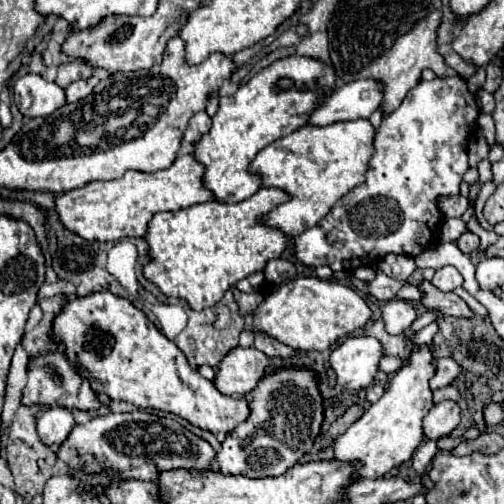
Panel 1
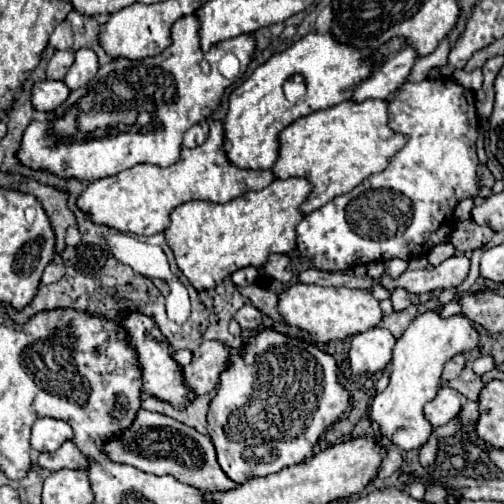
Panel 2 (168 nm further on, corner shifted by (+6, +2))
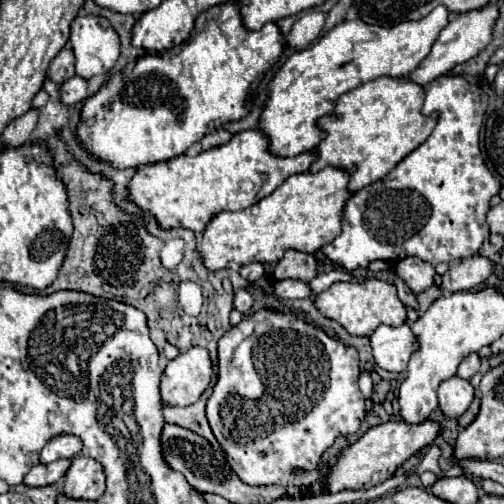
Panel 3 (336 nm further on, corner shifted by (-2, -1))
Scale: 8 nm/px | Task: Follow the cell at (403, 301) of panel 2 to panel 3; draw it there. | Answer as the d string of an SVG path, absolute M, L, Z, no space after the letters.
M404 257L396 265L396 273L400 279L406 281L406 285L418 295L424 289L428 289L434 283L434 267L430 263L424 263L422 259L416 257Z

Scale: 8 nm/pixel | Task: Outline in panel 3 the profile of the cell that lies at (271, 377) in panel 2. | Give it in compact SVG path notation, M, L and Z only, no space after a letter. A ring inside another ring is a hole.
M258 309L256 313L244 317L238 325L230 327L218 341L218 379L212 387L212 395L206 403L206 417L210 421L214 437L218 439L220 447L226 453L226 461L232 467L232 471L248 485L298 485L300 487L300 485L316 483L320 479L320 473L316 467L318 467L322 453L334 443L336 437L356 433L360 429L360 423L366 417L364 395L358 389L358 375L360 375L360 359L358 359L358 351L354 347L344 345L342 341L330 337L326 331L306 323L304 319L296 317L294 313L280 313L274 309ZM296 467L306 469L306 471L302 475L294 475L292 471Z

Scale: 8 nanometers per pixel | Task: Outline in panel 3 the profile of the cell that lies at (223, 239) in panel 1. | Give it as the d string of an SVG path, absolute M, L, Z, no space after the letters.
M326 167L320 173L298 173L288 177L272 195L252 207L232 213L218 213L204 231L198 251L204 265L212 271L224 269L228 261L246 263L276 263L288 249L316 253L324 243L330 243L342 231L344 203L350 199L348 175Z

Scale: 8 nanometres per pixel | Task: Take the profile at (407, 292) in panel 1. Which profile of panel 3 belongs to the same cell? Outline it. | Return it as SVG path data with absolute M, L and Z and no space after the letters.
M337 269L332 270L328 273L318 274L310 283L309 287L312 290L313 295L318 295L323 291L327 290L332 284L336 282L354 282L362 283L365 281L364 277L356 277L347 271Z

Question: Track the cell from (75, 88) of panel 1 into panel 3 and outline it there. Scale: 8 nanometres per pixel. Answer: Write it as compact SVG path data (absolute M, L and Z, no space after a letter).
M96 15L72 21L70 43L76 55L76 75L84 79L106 75L120 57L120 37L106 19Z

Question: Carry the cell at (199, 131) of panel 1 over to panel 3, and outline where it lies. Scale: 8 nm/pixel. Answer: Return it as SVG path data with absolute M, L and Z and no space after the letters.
M214 131L214 133L210 133L210 135L206 135L204 139L202 139L202 145L204 145L204 149L212 149L212 147L218 147L218 145L224 145L224 143L228 143L228 139L232 137L232 133L228 133L228 131Z

